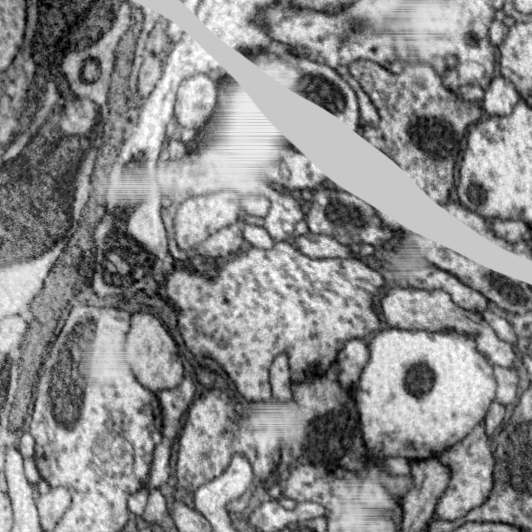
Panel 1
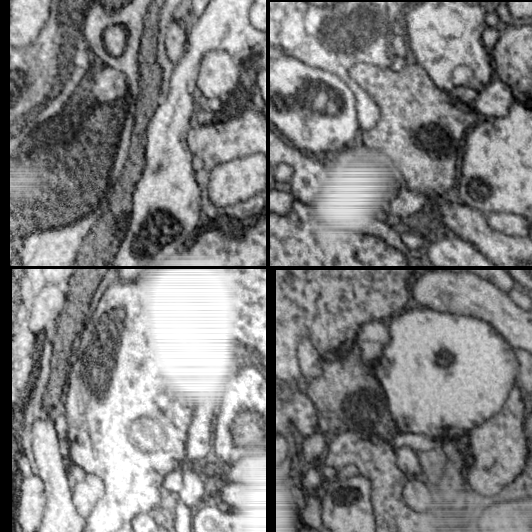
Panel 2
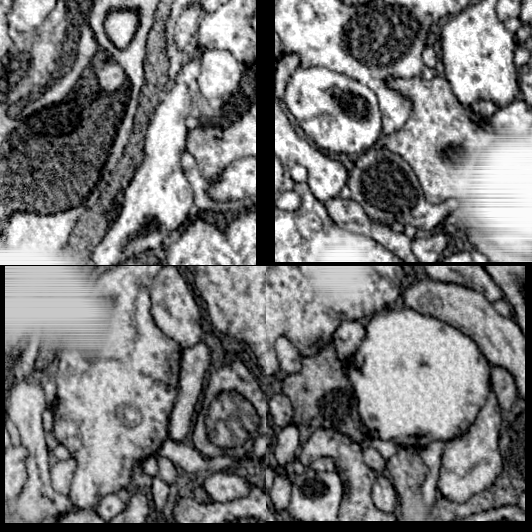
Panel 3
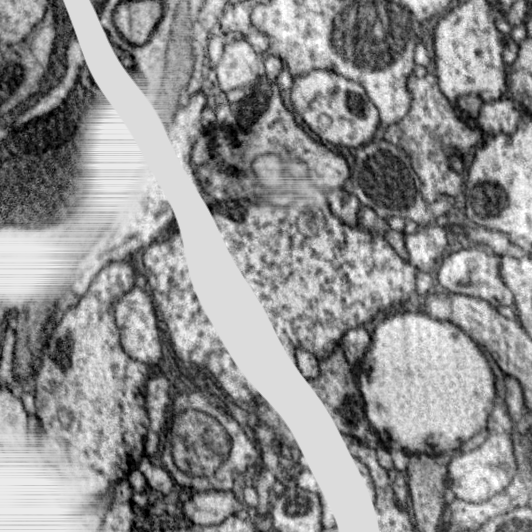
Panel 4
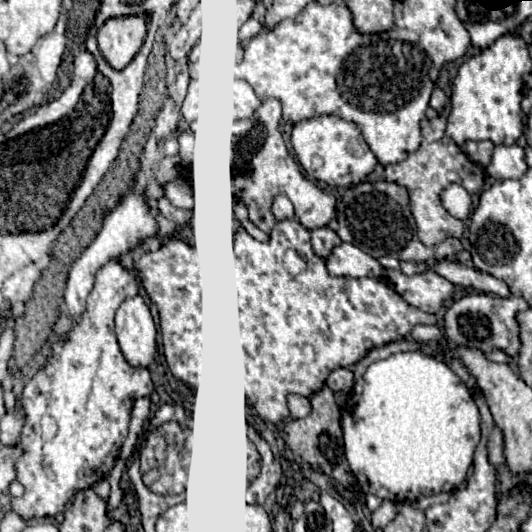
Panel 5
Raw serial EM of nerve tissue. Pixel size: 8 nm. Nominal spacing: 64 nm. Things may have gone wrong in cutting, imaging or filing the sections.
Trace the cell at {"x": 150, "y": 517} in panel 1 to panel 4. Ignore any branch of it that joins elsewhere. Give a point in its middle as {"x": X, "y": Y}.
{"x": 136, "y": 480}

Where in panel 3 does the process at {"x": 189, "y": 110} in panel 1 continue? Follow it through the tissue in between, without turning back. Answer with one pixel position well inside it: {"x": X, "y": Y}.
{"x": 221, "y": 72}

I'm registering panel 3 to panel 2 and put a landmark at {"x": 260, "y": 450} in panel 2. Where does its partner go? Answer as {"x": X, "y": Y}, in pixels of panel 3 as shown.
{"x": 241, "y": 441}

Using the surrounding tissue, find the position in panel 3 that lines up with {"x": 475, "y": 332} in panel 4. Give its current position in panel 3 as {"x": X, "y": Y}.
{"x": 467, "y": 327}

